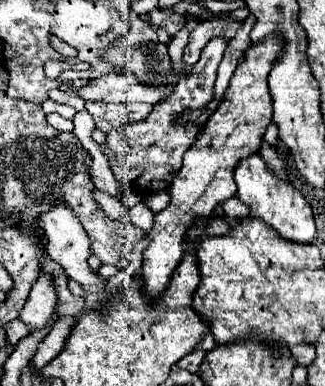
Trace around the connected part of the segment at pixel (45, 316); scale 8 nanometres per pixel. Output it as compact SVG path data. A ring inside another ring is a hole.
M40 275L38 281L34 283L30 297L20 313L20 319L32 327L32 331L40 329L46 325L46 321L52 317L56 305L56 291L52 285L50 275Z

